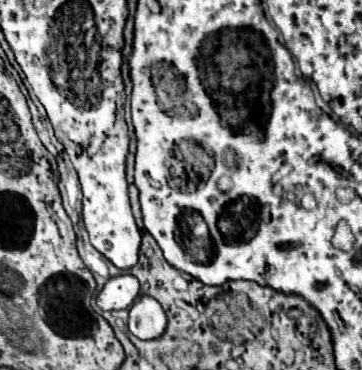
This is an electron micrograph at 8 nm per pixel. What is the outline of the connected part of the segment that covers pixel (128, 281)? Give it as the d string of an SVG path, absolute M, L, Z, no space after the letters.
M122 273L106 281L96 301L98 301L98 307L104 311L126 309L134 303L138 295L140 295L140 283L136 281L136 277L132 277L130 273Z

